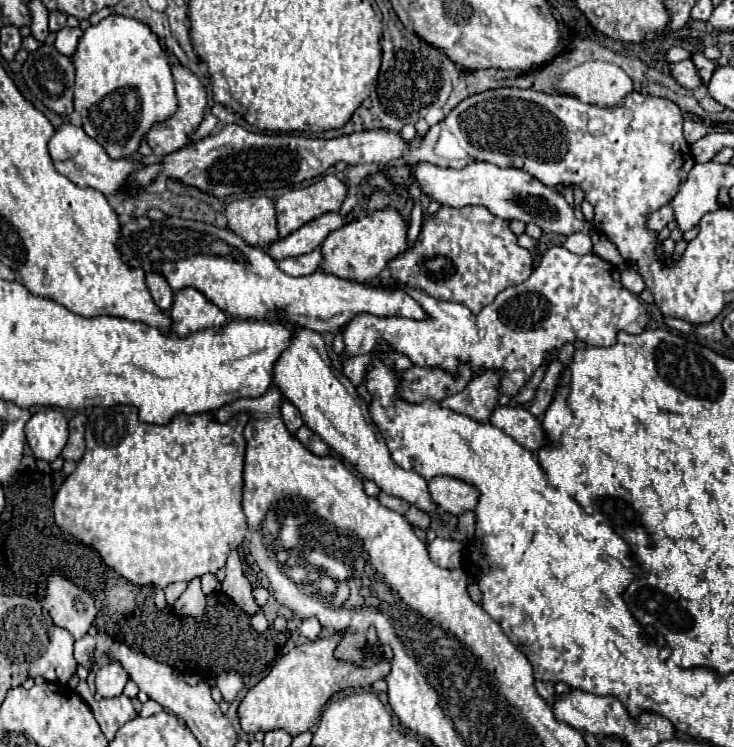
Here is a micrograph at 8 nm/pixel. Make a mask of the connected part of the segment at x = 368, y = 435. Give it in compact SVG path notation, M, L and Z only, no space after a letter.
M299 326L295 330L297 338L293 338L293 346L289 346L285 354L281 354L277 366L273 368L275 386L299 408L303 422L313 432L317 432L323 442L331 450L335 450L339 458L353 466L363 478L373 480L381 488L381 492L397 496L429 516L437 516L437 506L429 496L427 480L415 470L403 470L393 462L389 448L383 444L381 432L377 430L377 426L373 426L365 400L357 394L349 378L333 368L321 334Z

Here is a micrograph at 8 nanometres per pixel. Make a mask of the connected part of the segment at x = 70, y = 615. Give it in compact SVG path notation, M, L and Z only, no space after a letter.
M59 572L47 576L43 608L51 614L53 622L61 628L67 628L75 640L87 634L97 614L91 594L75 586Z

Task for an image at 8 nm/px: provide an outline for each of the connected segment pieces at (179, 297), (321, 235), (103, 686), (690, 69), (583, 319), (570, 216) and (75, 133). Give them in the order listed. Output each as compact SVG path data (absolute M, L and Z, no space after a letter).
M193 288L175 292L169 316L171 316L171 332L175 336L189 336L193 332L223 326L227 322L227 316L201 292Z
M327 212L311 222L307 222L305 226L301 226L299 230L295 230L293 234L289 234L287 238L281 238L277 242L273 242L269 246L269 256L275 260L287 258L287 256L301 256L301 254L309 254L315 248L321 246L321 242L333 232L339 230L341 226L349 224L351 220L355 220L355 214L339 214L339 212Z
M113 664L113 666L105 666L97 672L95 686L103 698L115 698L123 692L127 680L129 680L129 676L125 674L125 670L121 670L121 666Z
M691 60L671 64L671 74L675 76L677 84L681 84L687 90L695 90L695 88L703 86L703 80L701 80L701 76L699 76L699 72Z
M563 246L549 248L525 282L497 294L479 314L455 302L437 302L405 284L401 288L409 290L431 318L417 322L359 314L357 322L345 326L345 354L369 354L385 342L395 352L405 354L413 364L441 368L453 378L459 376L461 364L469 364L473 376L485 370L503 372L499 392L507 396L517 396L531 376L549 364L551 350L559 352L567 342L577 340L585 344L615 344L619 330L637 336L649 324L649 314L641 300L623 288L617 266L597 258L597 254L577 256Z
M419 162L411 166L411 178L419 184L421 192L429 200L439 202L441 206L451 206L451 208L485 206L491 214L503 220L533 222L543 232L553 232L553 234L583 232L591 235L595 232L593 224L575 218L573 208L565 202L565 198L555 188L537 182L537 178L517 168L499 168L491 162L469 162L461 170L453 170L453 168L445 170L429 162Z
M69 122L61 124L55 134L49 140L49 156L57 168L57 172L61 172L63 176L67 176L71 182L79 184L79 186L89 186L95 188L103 194L121 194L121 188L125 186L127 176L141 168L139 162L131 162L131 160L111 160L105 150L85 134L85 130L81 126L73 126Z

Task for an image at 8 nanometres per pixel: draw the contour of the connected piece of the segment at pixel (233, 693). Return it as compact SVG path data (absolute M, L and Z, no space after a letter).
M227 672L225 678L217 678L217 688L225 696L225 702L231 704L237 698L237 694L245 688L245 682L237 672Z

